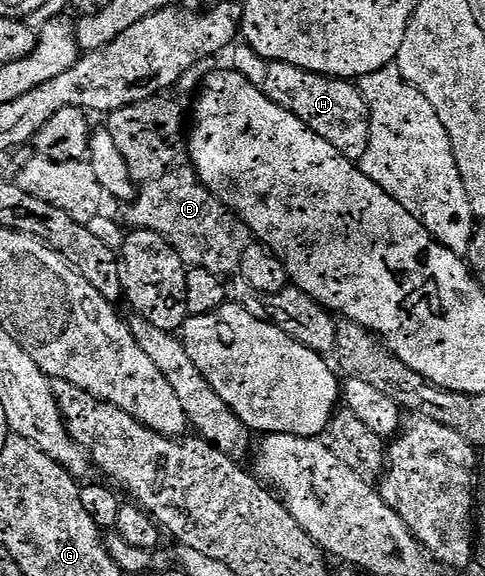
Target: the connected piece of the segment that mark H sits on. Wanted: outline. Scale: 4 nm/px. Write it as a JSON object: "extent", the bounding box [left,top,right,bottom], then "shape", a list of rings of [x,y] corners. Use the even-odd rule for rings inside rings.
{"extent":[259,62,372,160],"shape":[[[291,62],[266,63],[266,80],[259,89],[276,104],[290,110],[308,129],[316,132],[328,144],[335,146],[342,156],[360,160],[368,148],[372,115],[368,100],[353,81],[336,78],[329,74],[312,74],[301,70]]]}

